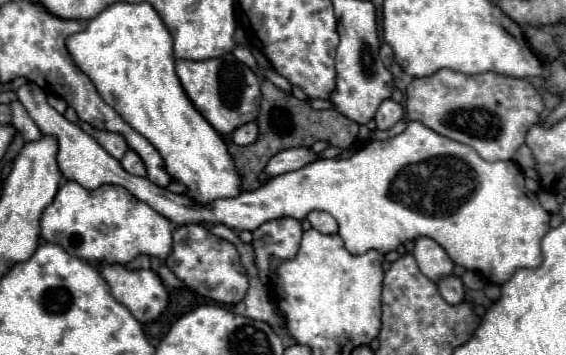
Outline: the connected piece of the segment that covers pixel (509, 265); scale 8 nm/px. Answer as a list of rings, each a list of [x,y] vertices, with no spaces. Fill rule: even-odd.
[[[28,83],[16,91],[18,99],[26,107],[28,115],[34,119],[38,129],[44,135],[56,135],[58,137],[58,165],[64,177],[82,183],[86,189],[100,187],[102,183],[114,183],[120,187],[126,187],[136,199],[142,199],[146,205],[150,205],[154,211],[170,219],[174,225],[186,225],[186,223],[222,223],[236,231],[254,231],[262,223],[282,217],[292,219],[306,219],[310,211],[326,211],[330,213],[338,225],[340,225],[340,237],[346,243],[346,249],[354,255],[362,255],[370,249],[388,253],[394,251],[398,245],[406,241],[414,241],[418,237],[430,237],[436,243],[440,243],[450,259],[456,265],[462,265],[464,269],[478,271],[484,279],[490,283],[502,285],[514,271],[522,267],[540,267],[542,253],[540,253],[540,241],[542,235],[546,235],[550,215],[544,211],[544,207],[538,203],[538,199],[526,189],[524,185],[524,173],[514,161],[484,161],[472,147],[446,139],[444,135],[438,135],[436,131],[430,131],[424,123],[408,121],[408,127],[390,139],[384,141],[368,141],[362,145],[352,157],[348,159],[318,159],[314,163],[308,163],[302,169],[282,173],[278,177],[272,177],[268,183],[254,191],[244,191],[238,197],[230,199],[216,199],[214,203],[200,205],[188,195],[176,195],[168,189],[162,189],[146,177],[130,175],[118,159],[114,159],[108,151],[104,151],[88,133],[84,133],[78,125],[70,123],[64,115],[60,115],[54,107],[48,105],[46,93],[42,87]]]

